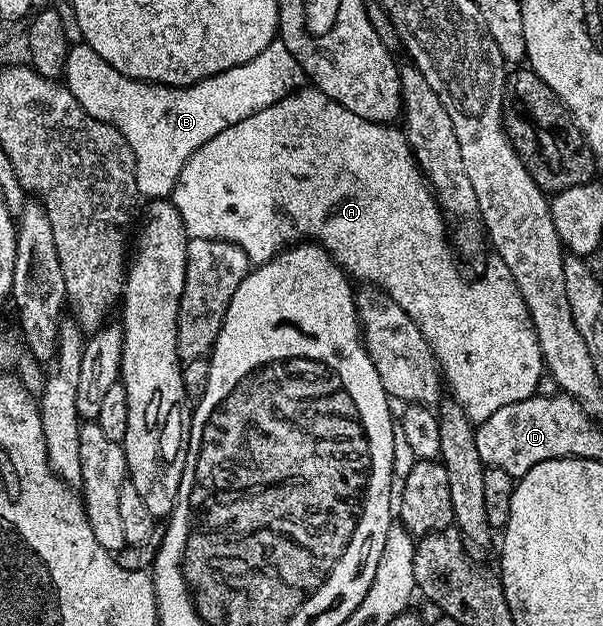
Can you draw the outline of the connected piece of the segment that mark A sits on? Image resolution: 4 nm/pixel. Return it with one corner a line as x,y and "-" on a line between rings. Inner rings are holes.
319,89
294,90
283,100
255,112
255,116
247,116
247,120
239,120
239,124
231,124
231,128
223,128
219,136
211,136
211,140
207,140
207,144
203,144
203,148
195,151
187,160
187,164
183,164
183,172
179,172
179,180
175,180
171,201
175,204
183,228
190,238
214,238
235,244
243,248
253,266
270,262
282,250
308,240
328,250
346,274
354,279
362,278
360,280
362,283
376,284
387,296
391,296
391,300
399,304
399,308
403,308
403,312
411,316
411,320
423,332
427,344
437,357
437,364
441,367
448,387
450,384
453,388
452,397
461,405
463,412
467,412
470,420
474,424
479,424
487,420
487,416
499,412
499,408
507,408
507,404
519,404
519,400
527,400
538,393
537,385
541,382
541,374
543,378
543,363
541,349
537,343
537,333
533,331
533,324
529,320
529,309
526,308
523,296
515,284
515,276
511,276
511,268
507,268
507,264
503,264
501,258
490,257
491,260
486,264
481,278
475,279
474,282
468,282
461,275
461,270
457,267
459,258
451,245
445,216
414,159
413,151
409,149
404,133
395,127
396,125
384,122
363,120
363,116
347,112
343,104
331,100

